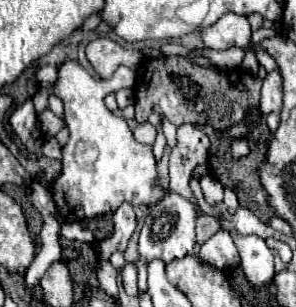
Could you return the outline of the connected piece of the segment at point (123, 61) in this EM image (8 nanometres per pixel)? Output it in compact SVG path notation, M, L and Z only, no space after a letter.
M99 37L87 45L87 59L101 79L109 79L119 65L135 71L143 57L139 51L123 49L109 37Z

